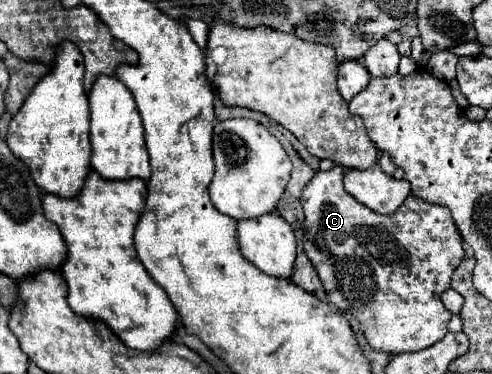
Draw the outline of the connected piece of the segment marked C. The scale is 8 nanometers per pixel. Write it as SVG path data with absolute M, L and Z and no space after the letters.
M333 166L327 172L317 172L303 188L301 196L305 210L303 250L323 282L327 300L361 324L363 336L377 352L395 356L429 348L449 332L447 326L451 312L443 306L441 294L449 290L453 270L463 260L463 240L457 232L455 222L451 220L449 208L427 204L411 192L407 196L407 202L403 202L397 212L391 216L379 216L345 192L343 172L343 166Z

